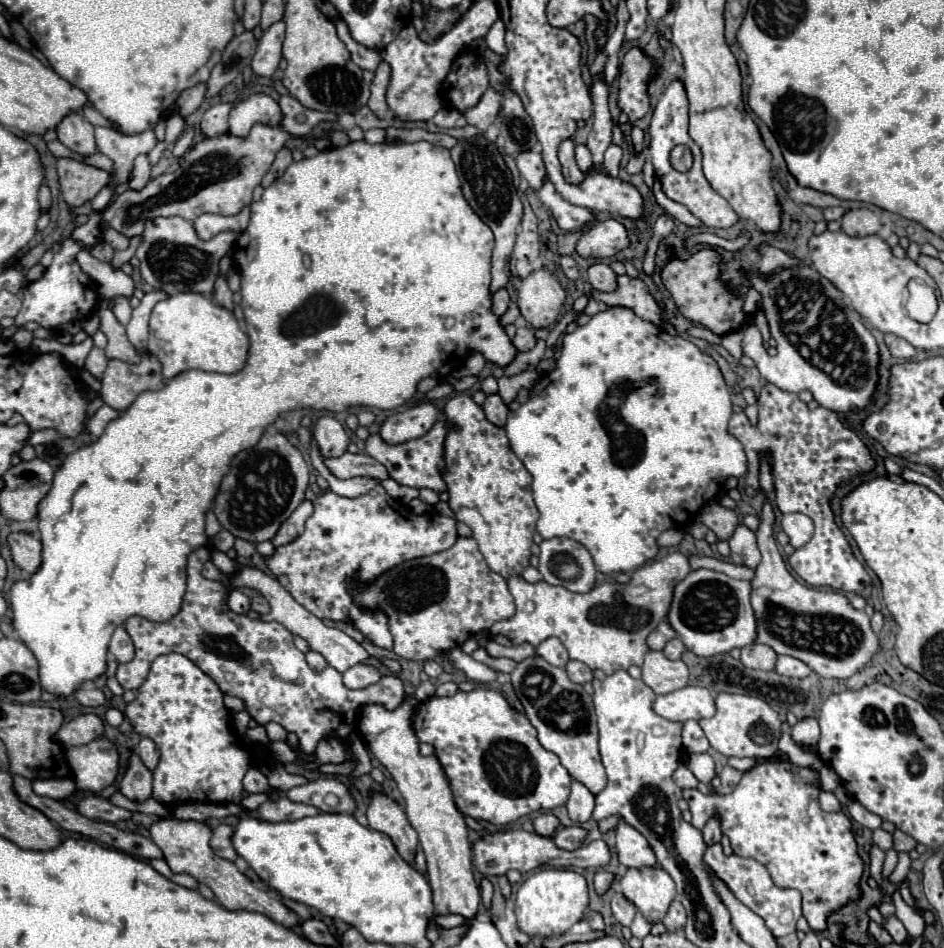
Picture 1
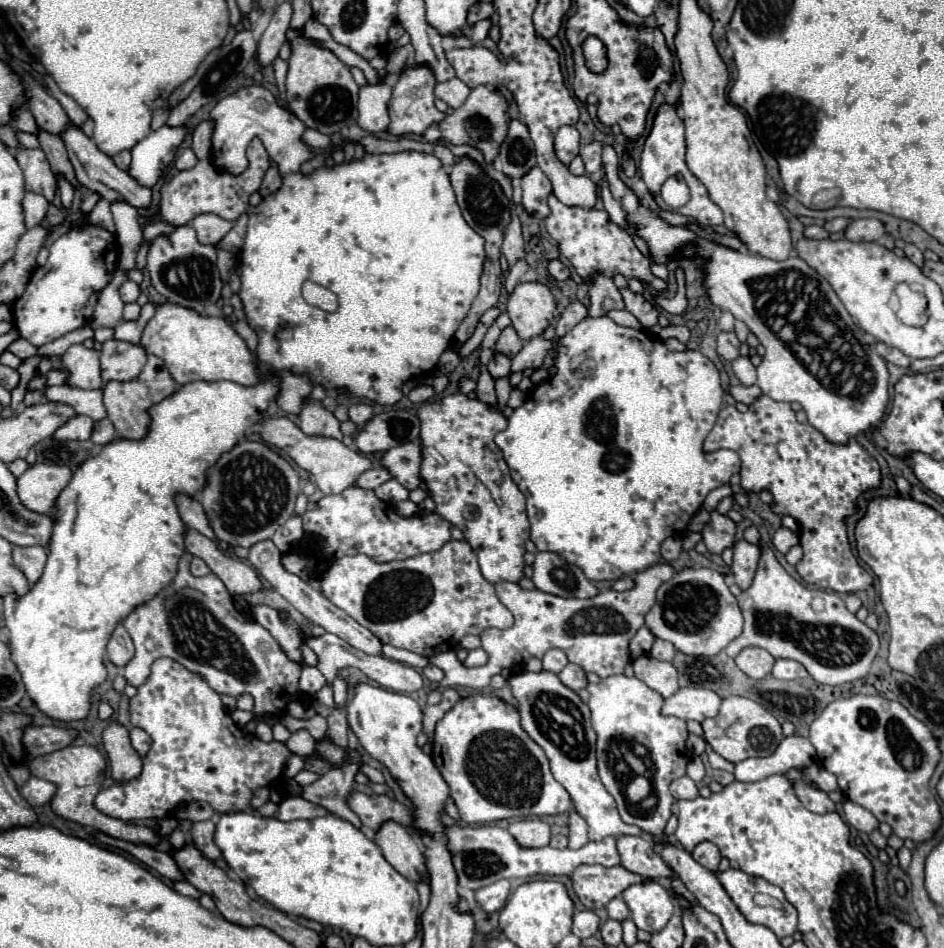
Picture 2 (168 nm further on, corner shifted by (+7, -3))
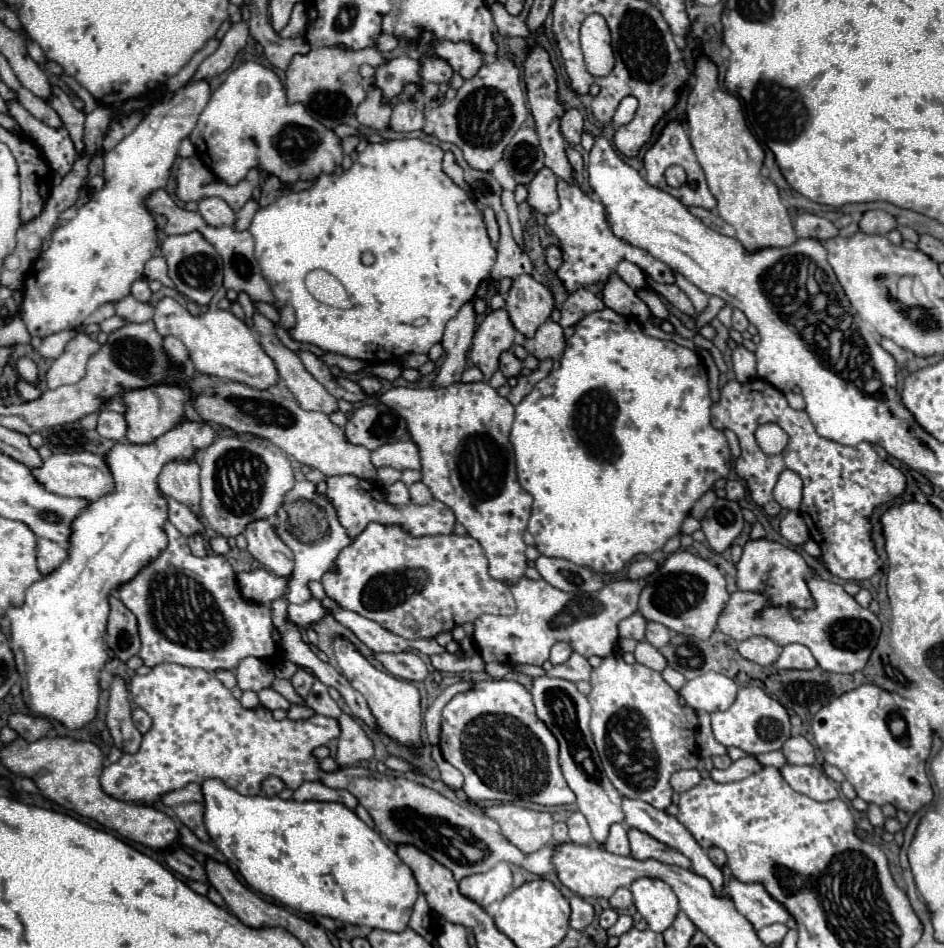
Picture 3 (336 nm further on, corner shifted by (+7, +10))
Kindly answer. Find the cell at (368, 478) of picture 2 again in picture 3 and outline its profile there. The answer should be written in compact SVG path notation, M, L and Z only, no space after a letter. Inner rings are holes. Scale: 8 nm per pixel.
M390 442L386 446L380 446L378 450L372 452L372 464L376 468L396 468L396 470L420 470L420 458L418 458L418 448L414 442Z

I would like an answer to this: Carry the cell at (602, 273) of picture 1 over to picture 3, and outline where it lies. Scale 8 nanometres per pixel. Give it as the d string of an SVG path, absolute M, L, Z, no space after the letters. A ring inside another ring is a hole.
M612 274L602 290L602 300L608 308L622 316L634 316L638 322L648 322L650 310L648 306L636 296L634 288L630 288L618 274Z

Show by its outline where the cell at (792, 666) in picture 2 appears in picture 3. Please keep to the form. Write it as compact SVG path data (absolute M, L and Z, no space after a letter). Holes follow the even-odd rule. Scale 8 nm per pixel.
M788 644L784 646L780 658L774 662L776 668L804 668L804 670L810 670L810 668L816 668L816 660L812 656L812 652L802 646L802 644Z

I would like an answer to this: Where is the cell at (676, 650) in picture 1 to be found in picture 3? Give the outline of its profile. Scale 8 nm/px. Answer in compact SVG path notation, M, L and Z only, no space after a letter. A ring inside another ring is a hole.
M648 622L646 624L646 642L650 642L654 648L666 646L666 642L670 642L668 628L658 622Z

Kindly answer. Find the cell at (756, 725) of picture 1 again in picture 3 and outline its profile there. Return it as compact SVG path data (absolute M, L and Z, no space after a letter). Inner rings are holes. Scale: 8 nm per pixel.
M744 686L738 690L734 704L724 712L712 712L712 732L714 738L724 746L736 746L746 754L766 754L780 750L782 744L790 738L790 720L786 708L774 698L766 696L758 686Z

